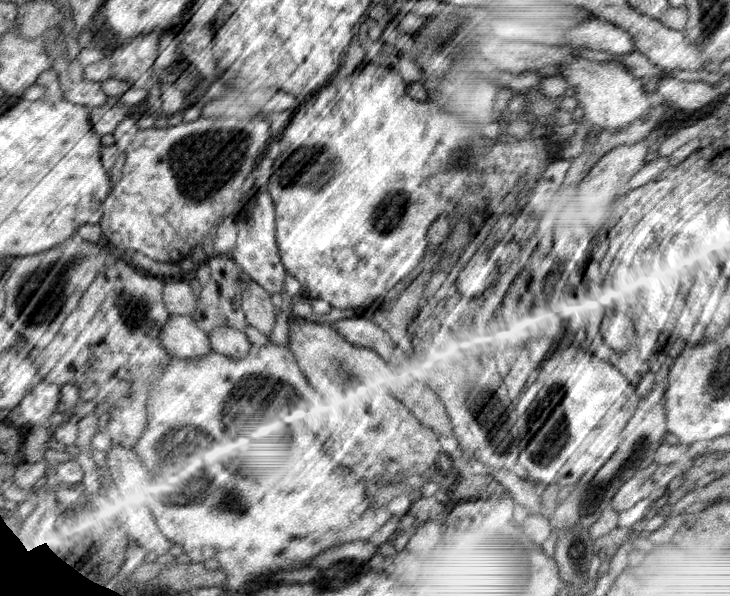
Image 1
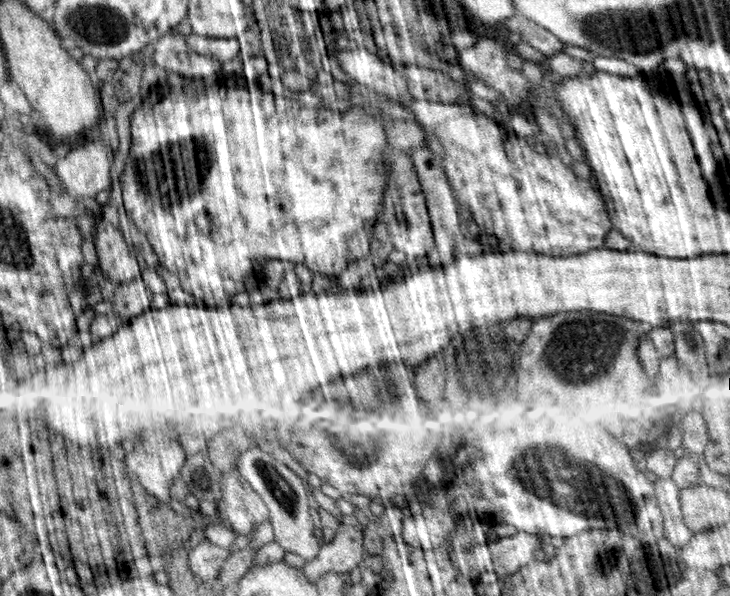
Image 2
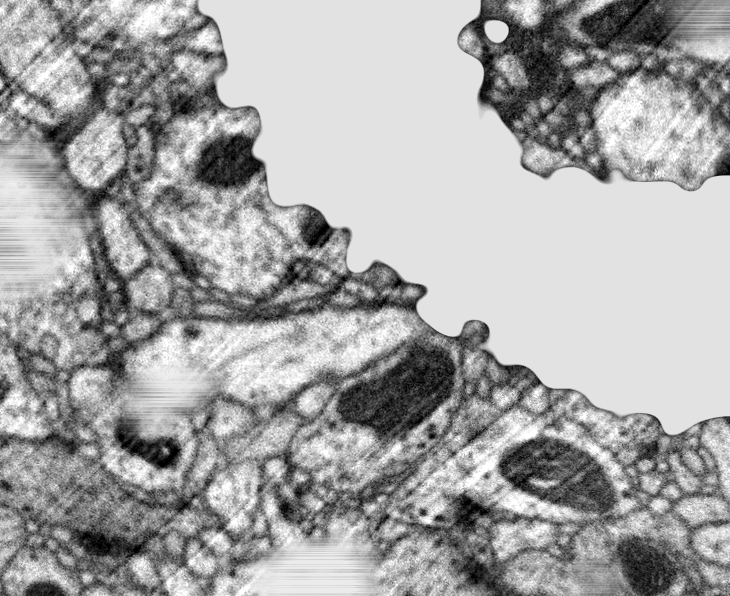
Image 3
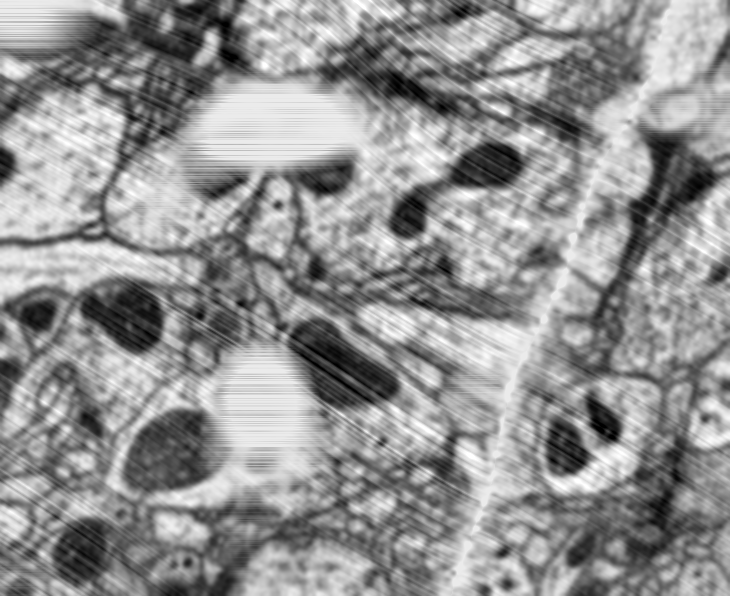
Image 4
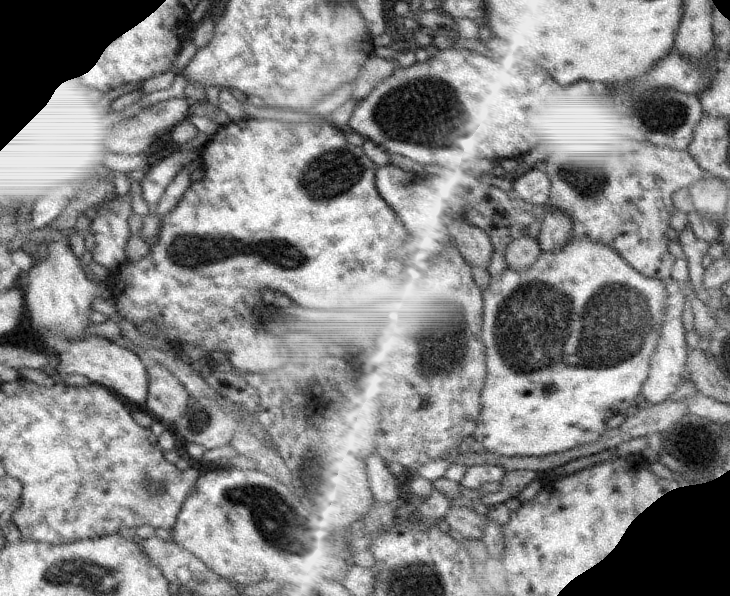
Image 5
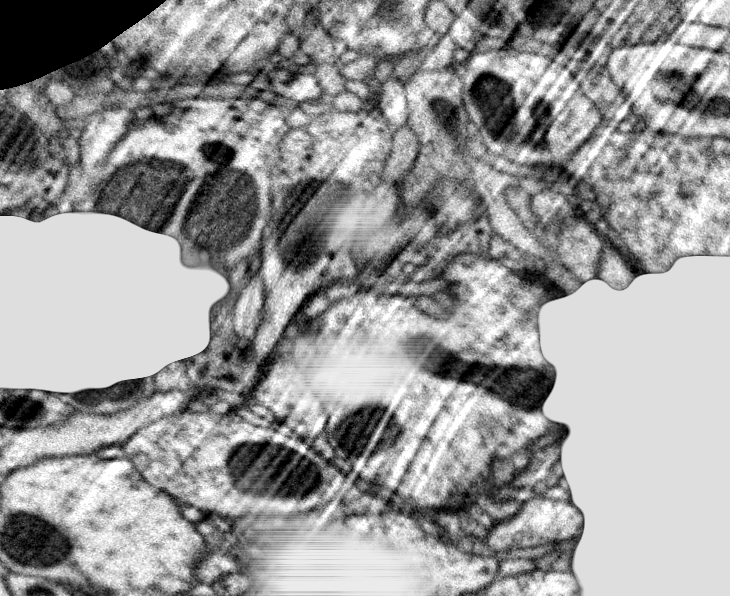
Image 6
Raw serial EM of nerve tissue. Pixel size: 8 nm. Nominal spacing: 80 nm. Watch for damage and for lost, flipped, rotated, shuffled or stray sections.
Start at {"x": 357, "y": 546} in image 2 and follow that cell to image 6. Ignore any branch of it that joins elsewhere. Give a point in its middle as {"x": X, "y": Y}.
{"x": 304, "y": 86}

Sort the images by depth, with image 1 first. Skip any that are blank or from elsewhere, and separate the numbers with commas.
1, 5, 6, 4, 3, 2

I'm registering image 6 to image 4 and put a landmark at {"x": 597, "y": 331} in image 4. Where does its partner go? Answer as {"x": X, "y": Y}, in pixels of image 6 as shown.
{"x": 576, "y": 197}

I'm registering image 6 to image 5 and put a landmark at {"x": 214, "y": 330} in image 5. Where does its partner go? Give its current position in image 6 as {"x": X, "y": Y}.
{"x": 514, "y": 305}

